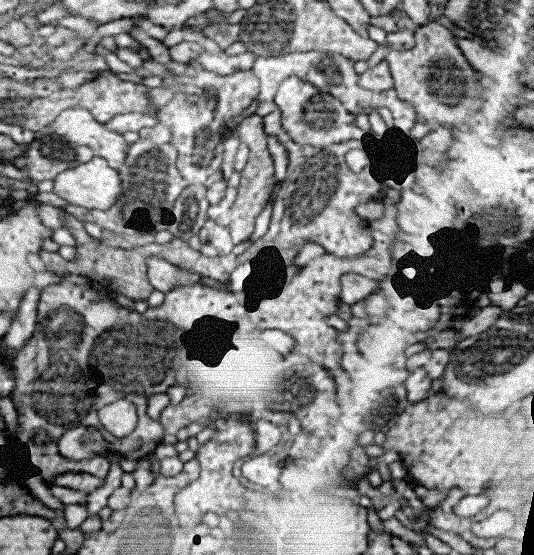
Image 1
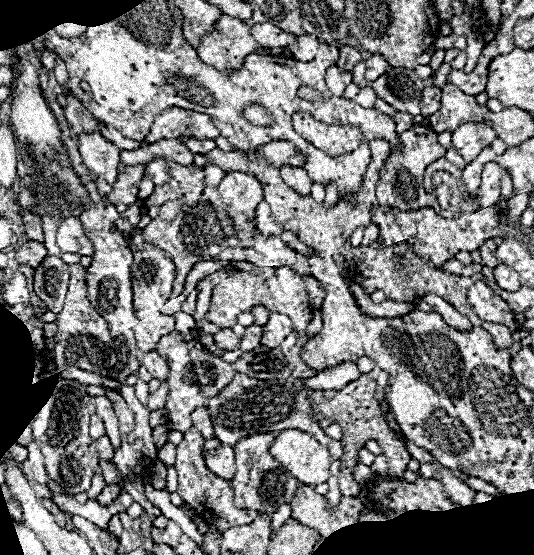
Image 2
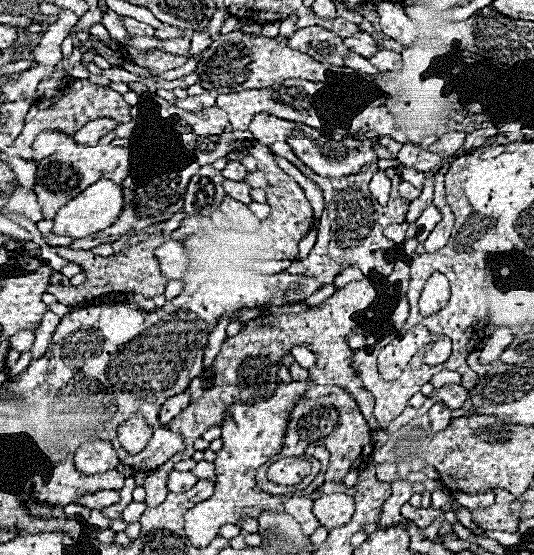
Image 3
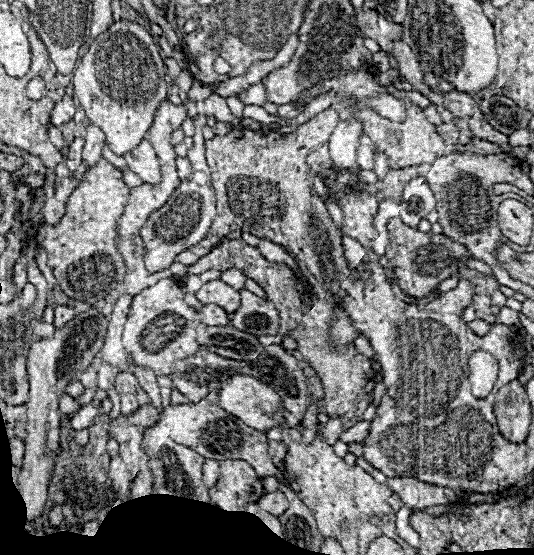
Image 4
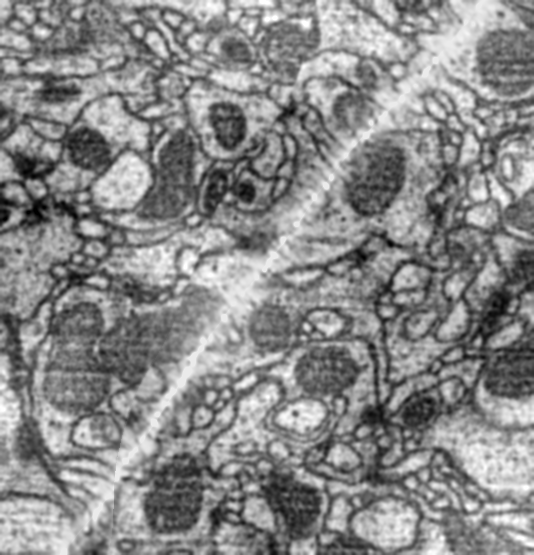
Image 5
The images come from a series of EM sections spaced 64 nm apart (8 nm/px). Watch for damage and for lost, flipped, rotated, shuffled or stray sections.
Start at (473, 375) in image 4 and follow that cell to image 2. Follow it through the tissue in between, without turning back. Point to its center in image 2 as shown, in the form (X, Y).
(401, 271)

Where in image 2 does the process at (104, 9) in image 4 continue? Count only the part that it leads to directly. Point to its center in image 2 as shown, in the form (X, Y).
(4, 154)

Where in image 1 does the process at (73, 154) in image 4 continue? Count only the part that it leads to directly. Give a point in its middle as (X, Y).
(386, 23)

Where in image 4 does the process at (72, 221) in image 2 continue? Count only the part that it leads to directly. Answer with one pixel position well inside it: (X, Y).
(145, 161)

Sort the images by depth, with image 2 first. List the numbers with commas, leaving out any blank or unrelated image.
2, 3, 1, 5, 4

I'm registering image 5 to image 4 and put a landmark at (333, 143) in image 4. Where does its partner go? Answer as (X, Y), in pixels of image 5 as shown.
(417, 268)

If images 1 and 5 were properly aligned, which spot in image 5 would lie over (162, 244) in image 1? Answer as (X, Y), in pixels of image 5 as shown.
(189, 227)

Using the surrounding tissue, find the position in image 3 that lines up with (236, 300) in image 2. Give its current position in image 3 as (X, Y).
(276, 193)

